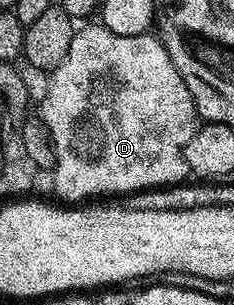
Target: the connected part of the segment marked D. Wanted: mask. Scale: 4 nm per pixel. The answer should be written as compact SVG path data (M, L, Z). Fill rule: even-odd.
M104 26L97 28L78 27L73 34L71 50L67 50L67 58L59 62L59 66L48 73L49 85L45 88L45 97L41 100L41 112L39 119L45 124L49 131L49 137L53 143L54 165L51 169L53 175L53 188L62 196L65 202L85 202L88 196L113 196L116 192L132 194L142 190L152 190L162 186L172 186L182 183L186 179L187 169L185 166L185 147L187 142L197 133L199 117L197 107L183 82L179 78L179 70L175 70L175 62L167 54L165 45L161 43L156 35L146 34L144 36L124 36L107 30Z

